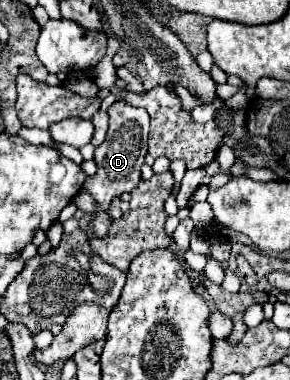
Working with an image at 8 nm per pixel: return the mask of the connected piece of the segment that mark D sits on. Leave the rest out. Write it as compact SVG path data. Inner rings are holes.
M116 101L110 109L110 127L106 133L106 139L102 145L94 151L94 161L98 165L98 171L84 181L84 189L92 195L96 201L96 211L90 213L90 229L94 237L106 237L108 229L112 225L112 217L108 215L108 205L116 191L130 191L140 181L140 167L146 157L146 141L148 141L148 123L150 117L146 109L130 107L124 101Z

